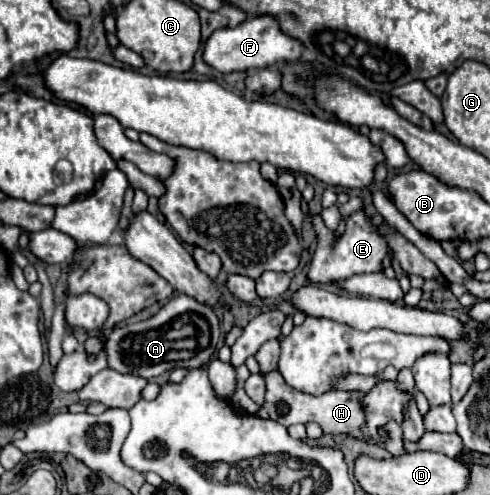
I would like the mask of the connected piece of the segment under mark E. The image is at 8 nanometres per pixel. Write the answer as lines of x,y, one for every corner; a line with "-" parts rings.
358,210
348,218
344,236
334,244
334,232
324,226
320,216
312,216
312,224
314,224
314,230
318,234
318,246
316,246
316,252
314,252
310,270
308,270
308,282
312,282
312,284
334,284
338,280
352,278
354,274
380,272
382,260
388,254
388,246
386,246
384,238
376,232
380,222
382,222
382,216
376,214
376,216
368,218
362,210

